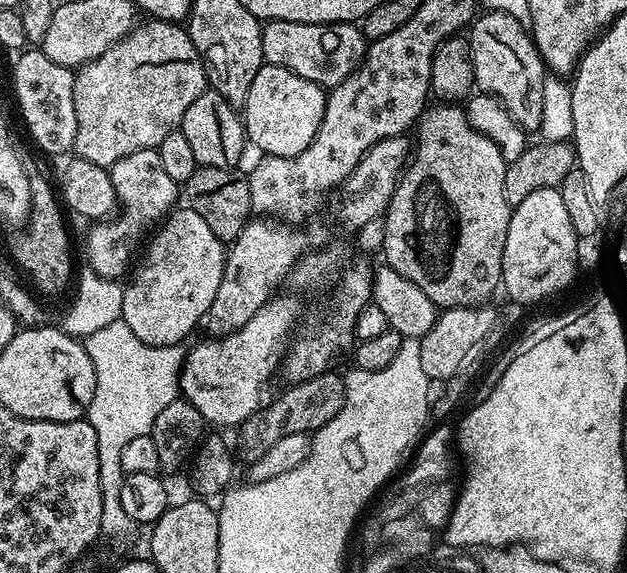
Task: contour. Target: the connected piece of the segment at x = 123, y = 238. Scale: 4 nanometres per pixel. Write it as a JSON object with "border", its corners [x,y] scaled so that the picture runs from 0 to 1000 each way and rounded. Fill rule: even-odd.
{"border":[[[242,257],[204,267],[204,274],[191,274],[191,281],[180,284],[172,297],[187,360],[190,363],[195,360],[195,377],[190,382],[175,379],[145,394],[150,398],[137,410],[137,445],[144,450],[142,471],[167,487],[188,490],[196,485],[195,478],[196,482],[203,478],[209,464],[207,450],[212,449],[220,422],[222,431],[228,422],[226,408],[257,391],[271,373],[279,360],[278,346],[282,340],[285,346],[287,326],[274,316],[274,309],[268,309],[262,286],[255,283],[255,267]]]}

